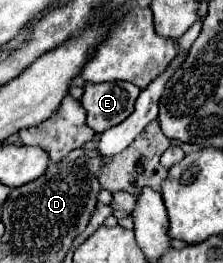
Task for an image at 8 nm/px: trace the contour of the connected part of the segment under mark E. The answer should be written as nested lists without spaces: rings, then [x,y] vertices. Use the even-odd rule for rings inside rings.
[[[129,81],[111,83],[87,83],[81,97],[81,105],[87,111],[87,125],[95,133],[103,133],[113,125],[119,125],[133,111],[139,87]]]

